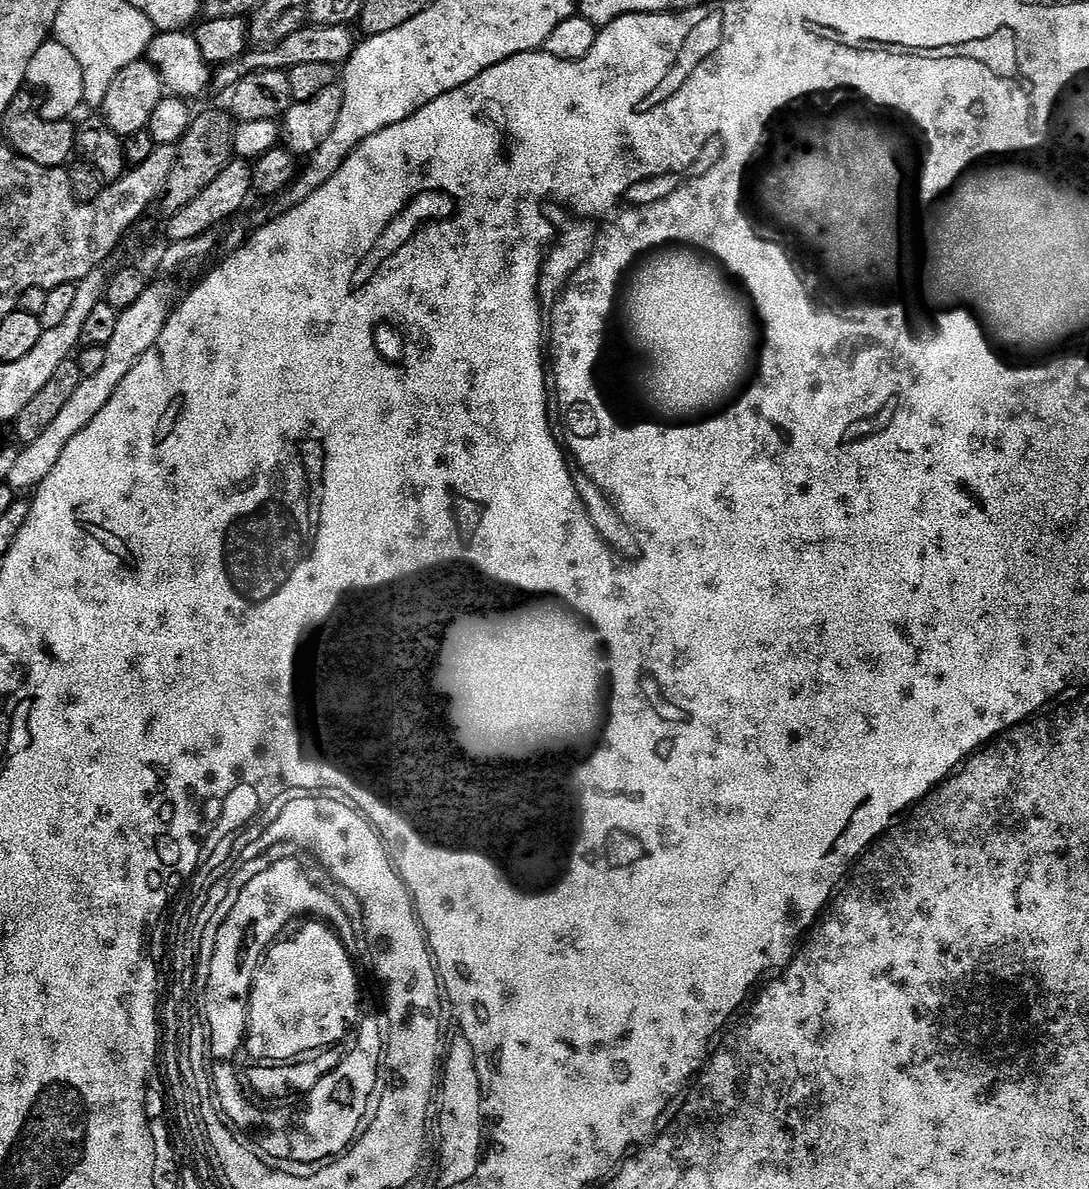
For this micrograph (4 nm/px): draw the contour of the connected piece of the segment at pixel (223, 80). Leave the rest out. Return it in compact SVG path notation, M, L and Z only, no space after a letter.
M309 23L303 28L299 28L290 38L286 38L281 44L274 44L265 47L263 50L248 50L237 60L231 60L229 64L219 65L214 72L214 88L220 94L227 93L242 78L249 76L251 72L261 72L262 70L278 70L283 72L294 66L307 66L313 62L322 62L333 66L343 66L347 64L358 43L358 36L355 31L346 24L338 26L322 26L321 24Z

